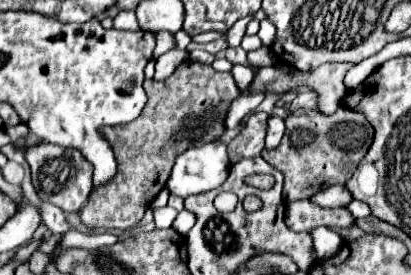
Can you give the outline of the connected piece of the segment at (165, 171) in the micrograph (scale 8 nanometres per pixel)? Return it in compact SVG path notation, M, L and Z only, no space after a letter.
M185 60L167 80L157 82L157 80L145 80L143 84L149 100L141 112L141 116L129 124L121 124L121 126L109 126L103 128L105 138L111 142L113 152L117 156L117 176L91 192L89 202L83 206L81 210L81 220L85 222L85 226L107 226L107 228L133 228L141 222L147 206L153 202L153 198L167 186L169 180L169 172L173 168L173 160L193 148L193 146L201 146L201 144L209 144L209 140L219 140L225 132L225 118L227 118L227 110L233 104L233 100L241 94L239 86L235 84L231 72L215 72L209 64L201 64L201 62L193 62L193 60Z

